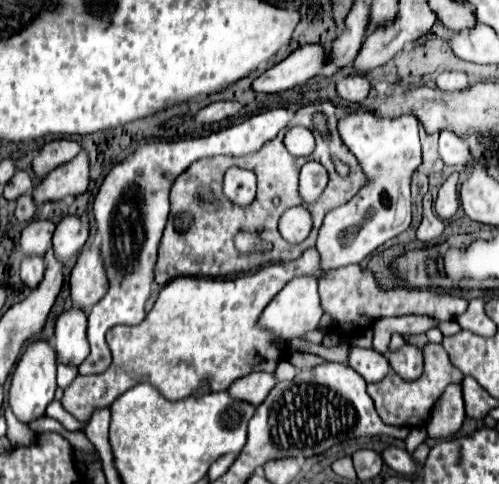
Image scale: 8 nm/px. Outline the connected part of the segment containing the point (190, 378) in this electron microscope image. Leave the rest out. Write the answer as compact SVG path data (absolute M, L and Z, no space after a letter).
M306 249L294 261L272 263L228 279L172 279L164 285L152 311L140 325L118 325L108 331L106 341L112 351L112 365L100 375L78 375L64 389L62 407L86 425L96 409L110 407L116 397L138 383L150 383L168 401L180 401L194 395L204 379L210 381L212 391L224 391L232 381L252 371L274 373L286 341L260 329L258 317L292 277L318 273L318 265L318 251Z

